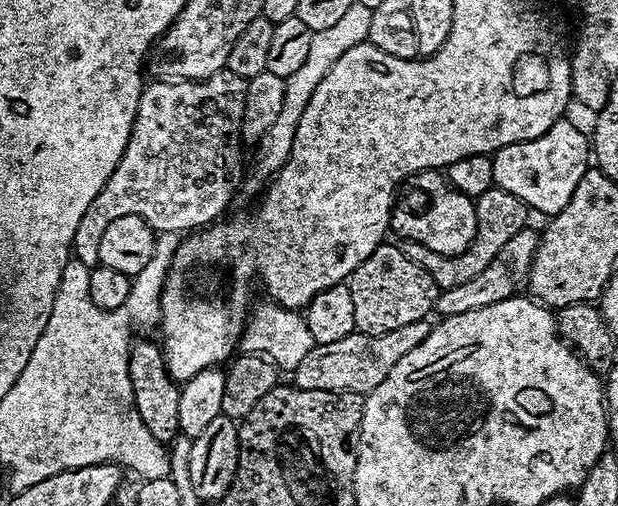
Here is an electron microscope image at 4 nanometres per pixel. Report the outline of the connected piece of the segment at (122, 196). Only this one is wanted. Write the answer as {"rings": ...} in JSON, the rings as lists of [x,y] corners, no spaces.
{"rings":[[[222,70],[205,79],[178,79],[149,82],[138,101],[130,141],[122,153],[122,161],[110,173],[110,181],[102,185],[102,193],[90,201],[90,209],[82,213],[78,229],[74,229],[72,255],[89,269],[100,262],[98,244],[106,225],[118,217],[137,215],[151,225],[157,233],[191,233],[203,229],[225,214],[228,202],[241,190],[246,174],[246,163],[240,160],[240,122],[246,105],[248,80],[238,73]]]}

